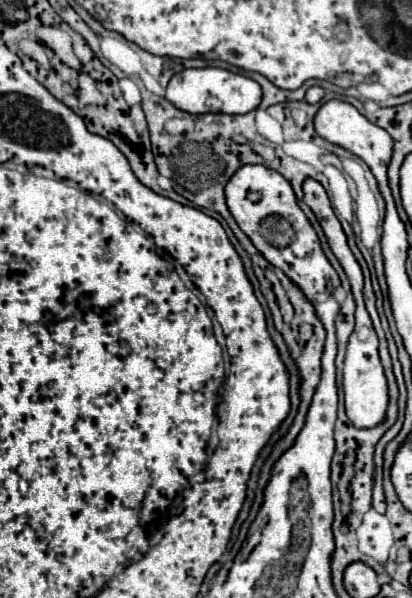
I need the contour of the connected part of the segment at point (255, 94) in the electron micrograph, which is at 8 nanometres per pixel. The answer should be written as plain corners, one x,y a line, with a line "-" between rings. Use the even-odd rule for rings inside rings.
189,68
189,70
175,74
169,80
169,86
165,88
165,98
175,108
189,112
189,114
211,112
207,106
209,98
217,98
221,102
219,112
223,112
223,114
247,114
261,104
261,86
243,74
235,74
235,72
223,70
223,68

